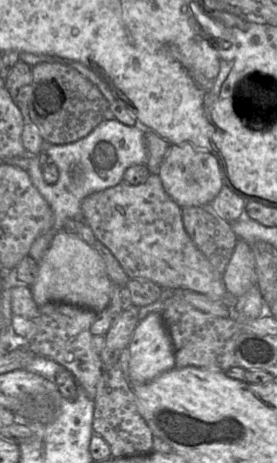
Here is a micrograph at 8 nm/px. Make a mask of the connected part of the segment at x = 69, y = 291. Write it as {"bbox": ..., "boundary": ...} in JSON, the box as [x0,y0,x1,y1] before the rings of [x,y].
{"bbox":[30,230,111,313],"boundary":[[[64,230],[54,236],[38,262],[38,274],[30,288],[38,307],[49,302],[62,302],[98,313],[107,307],[111,298],[111,280],[103,259],[79,234]]]}

